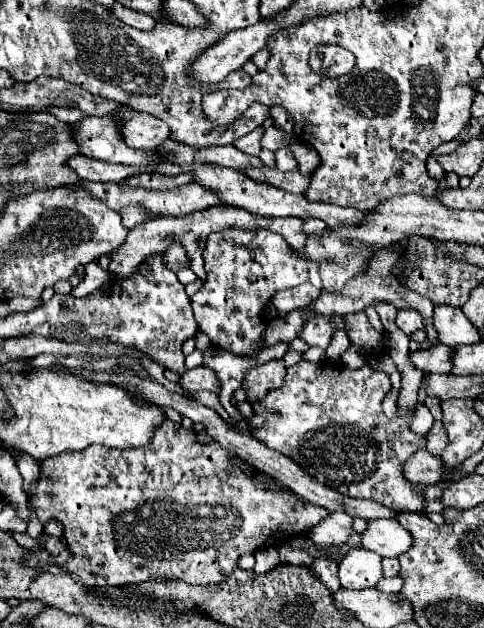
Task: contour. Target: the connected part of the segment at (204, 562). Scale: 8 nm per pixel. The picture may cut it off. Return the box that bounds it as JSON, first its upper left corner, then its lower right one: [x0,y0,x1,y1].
[28,419,328,587]

